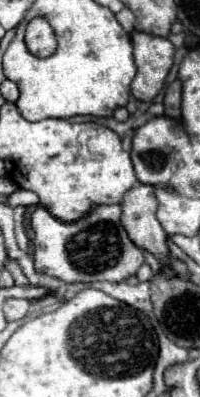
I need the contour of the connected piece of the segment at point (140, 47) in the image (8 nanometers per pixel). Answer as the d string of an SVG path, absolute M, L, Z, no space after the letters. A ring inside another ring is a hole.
M133 31L131 43L137 65L137 75L131 81L131 95L139 101L151 101L165 85L175 47L169 39L143 31Z

